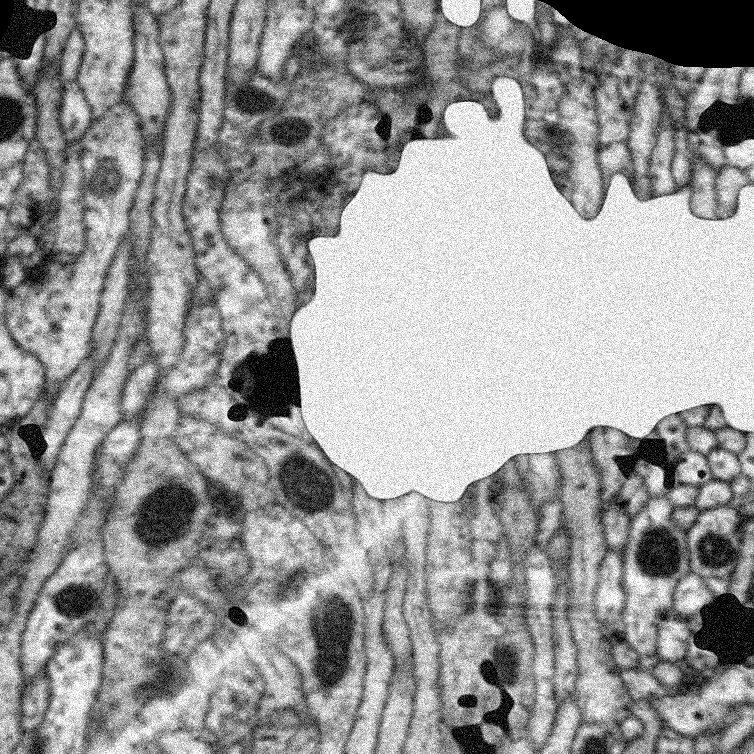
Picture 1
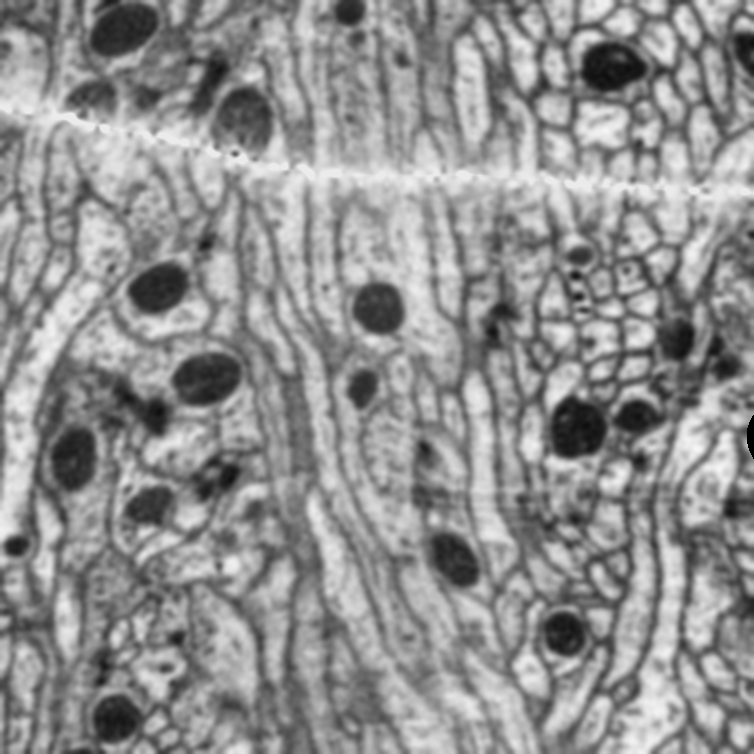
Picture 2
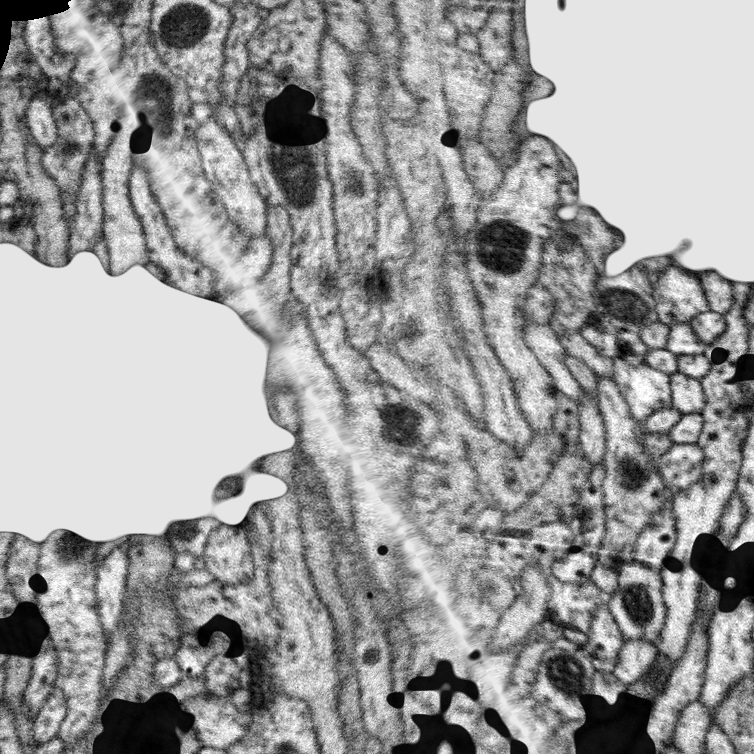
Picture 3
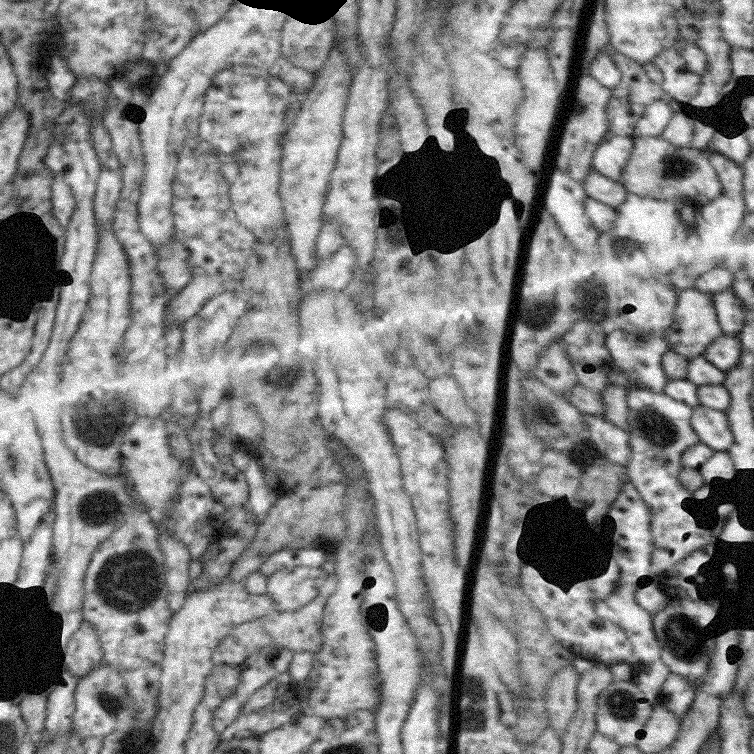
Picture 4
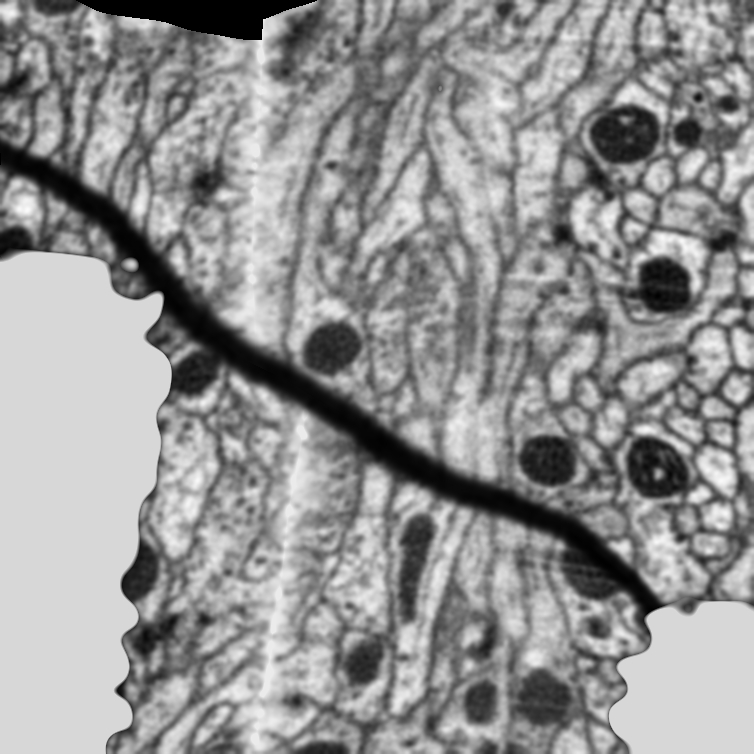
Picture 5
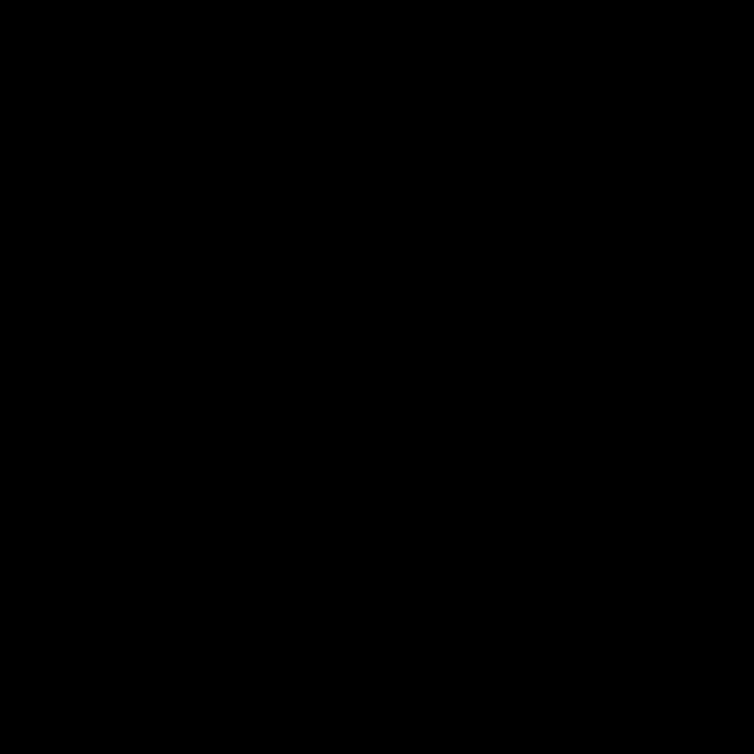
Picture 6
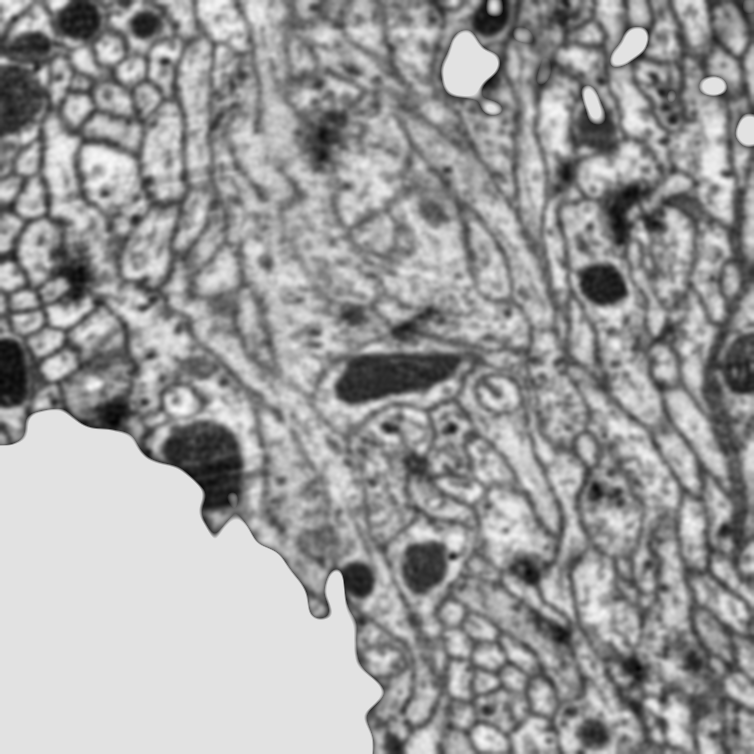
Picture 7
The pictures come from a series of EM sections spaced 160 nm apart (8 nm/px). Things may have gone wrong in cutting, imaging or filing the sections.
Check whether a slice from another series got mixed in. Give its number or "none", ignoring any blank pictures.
none

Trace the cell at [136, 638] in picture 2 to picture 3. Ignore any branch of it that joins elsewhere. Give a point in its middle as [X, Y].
[192, 661]

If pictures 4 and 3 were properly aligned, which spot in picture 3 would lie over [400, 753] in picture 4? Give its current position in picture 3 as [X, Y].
[340, 738]

